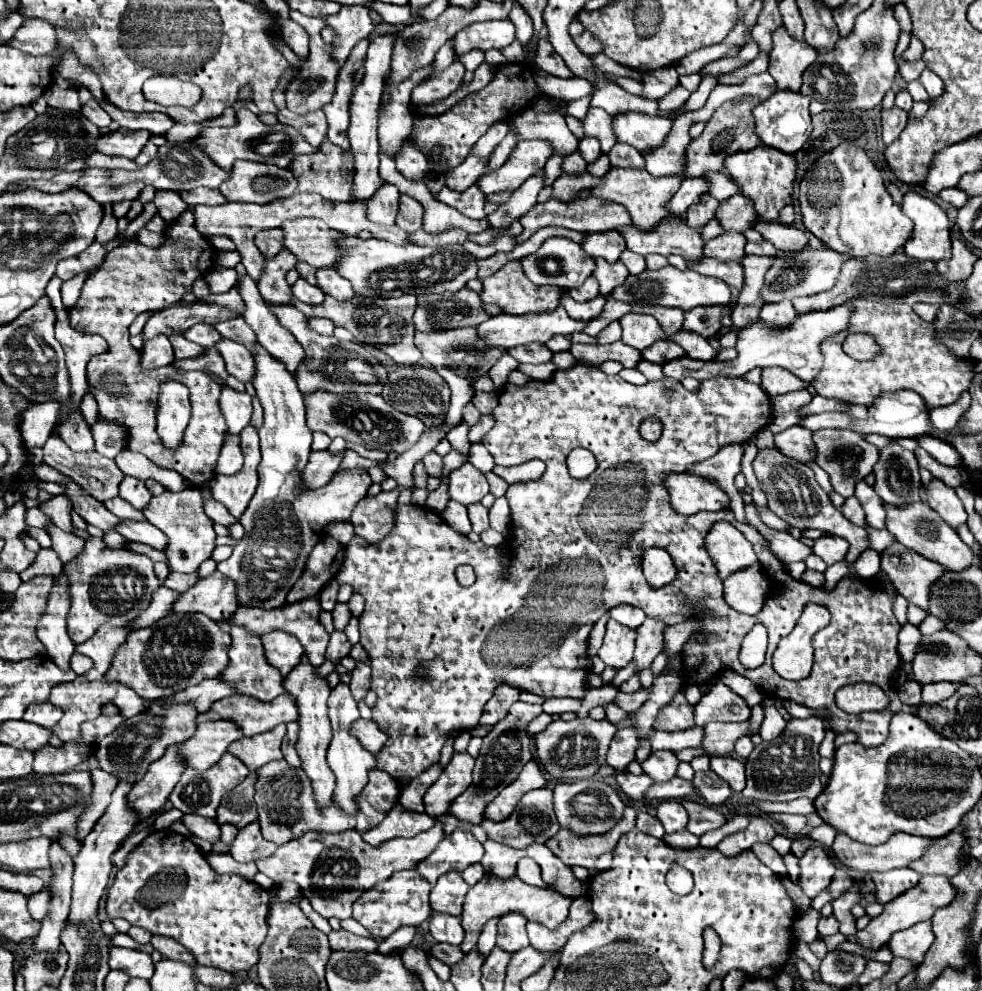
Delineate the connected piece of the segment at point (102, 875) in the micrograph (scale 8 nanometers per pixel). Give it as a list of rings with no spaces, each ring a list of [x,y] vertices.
[[[119,783],[117,785],[117,789],[113,791],[113,799],[109,803],[109,809],[105,811],[101,821],[97,821],[93,831],[87,835],[81,851],[73,859],[75,861],[75,873],[73,873],[73,903],[71,903],[69,919],[75,921],[77,925],[89,923],[91,917],[95,917],[99,899],[103,897],[103,891],[109,883],[109,875],[113,869],[111,855],[119,849],[119,845],[133,833],[135,825],[139,823],[135,813],[129,811],[129,807],[127,807],[127,793],[131,787],[133,787],[131,783]]]

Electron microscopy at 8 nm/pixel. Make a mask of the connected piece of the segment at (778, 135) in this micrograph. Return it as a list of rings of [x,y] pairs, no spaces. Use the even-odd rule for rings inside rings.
[[[775,91],[767,101],[759,103],[753,109],[753,117],[757,123],[757,135],[761,143],[775,147],[783,153],[797,153],[811,135],[811,113],[809,113],[811,99],[795,93],[795,91]]]

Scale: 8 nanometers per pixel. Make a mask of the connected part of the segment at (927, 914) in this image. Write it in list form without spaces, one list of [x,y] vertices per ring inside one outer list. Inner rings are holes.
[[[925,875],[925,877],[921,877],[921,881],[913,889],[909,889],[909,891],[901,893],[901,897],[895,897],[893,901],[889,901],[883,907],[883,913],[873,917],[865,929],[857,931],[857,935],[855,935],[857,945],[861,945],[863,949],[871,949],[871,951],[881,949],[889,941],[891,933],[909,929],[909,927],[913,927],[921,921],[929,921],[933,917],[933,913],[937,909],[949,905],[953,901],[953,897],[955,897],[955,889],[949,883],[949,877],[945,877],[945,875]]]

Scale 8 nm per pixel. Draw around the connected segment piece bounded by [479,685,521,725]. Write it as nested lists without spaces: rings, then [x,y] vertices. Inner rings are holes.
[[[499,685],[491,697],[491,701],[485,705],[485,711],[481,715],[479,725],[495,725],[497,721],[501,721],[501,717],[505,717],[505,713],[509,711],[509,707],[519,701],[519,689],[511,687],[511,685]]]

